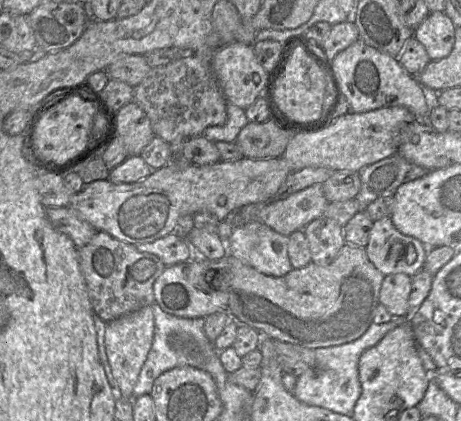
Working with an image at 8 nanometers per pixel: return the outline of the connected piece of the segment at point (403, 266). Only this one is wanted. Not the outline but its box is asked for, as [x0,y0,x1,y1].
[365,217,429,277]

